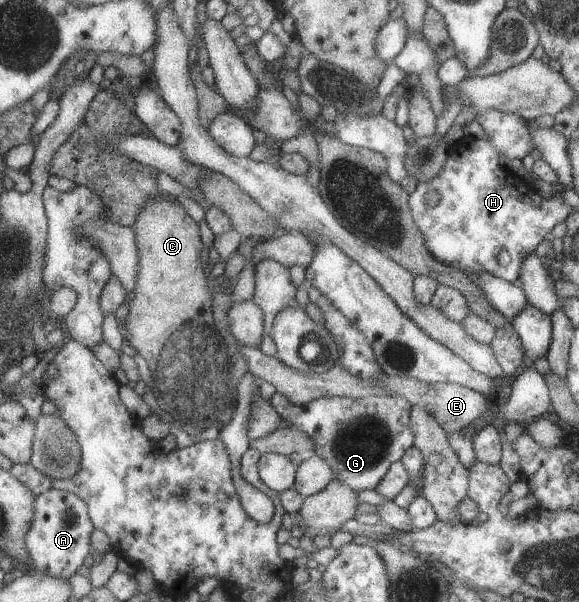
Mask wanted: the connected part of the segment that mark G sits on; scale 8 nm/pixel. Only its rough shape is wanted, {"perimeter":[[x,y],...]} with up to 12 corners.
{"perimeter":[[401,394],[270,402],[335,478],[376,491],[416,444]]}

